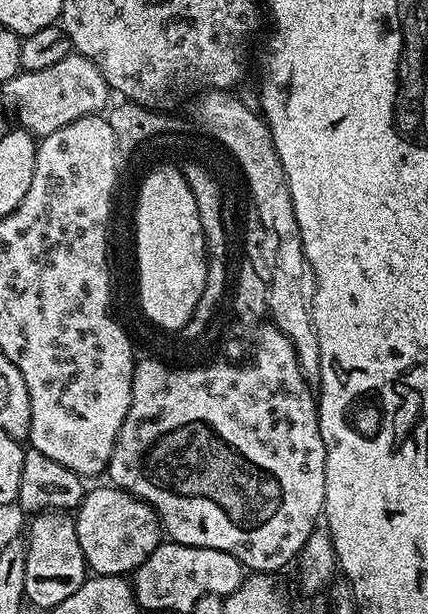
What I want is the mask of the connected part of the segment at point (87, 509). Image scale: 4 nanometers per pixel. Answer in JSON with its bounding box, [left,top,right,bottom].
[74,486,161,576]

